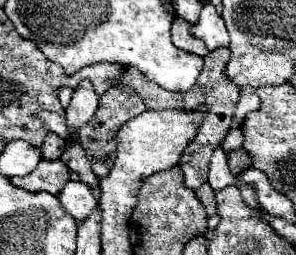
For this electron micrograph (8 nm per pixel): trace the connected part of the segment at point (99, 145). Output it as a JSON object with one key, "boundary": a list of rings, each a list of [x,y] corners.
{"boundary":[[[113,86],[109,88],[101,98],[99,98],[99,108],[95,112],[95,116],[91,118],[91,122],[79,130],[79,138],[77,142],[83,146],[87,160],[91,162],[91,170],[95,172],[95,176],[101,180],[109,174],[113,160],[115,160],[115,152],[117,152],[117,144],[115,144],[115,134],[119,130],[119,126],[123,126],[127,120],[135,118],[139,112],[145,112],[147,106],[139,100],[139,96],[129,88],[129,86]]]}

